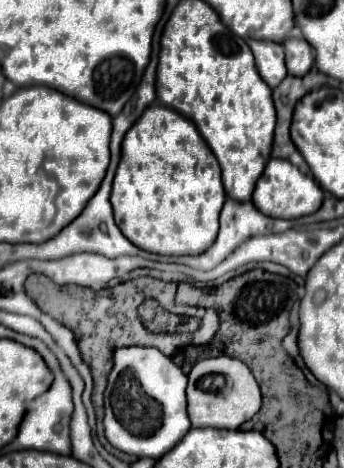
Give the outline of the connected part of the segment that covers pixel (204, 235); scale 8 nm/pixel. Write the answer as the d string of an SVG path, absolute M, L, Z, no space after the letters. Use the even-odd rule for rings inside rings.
M150 105L132 125L122 143L122 159L116 169L112 207L120 231L140 249L158 255L202 255L218 235L218 215L224 205L220 165L216 155L200 137L196 125L168 107Z

